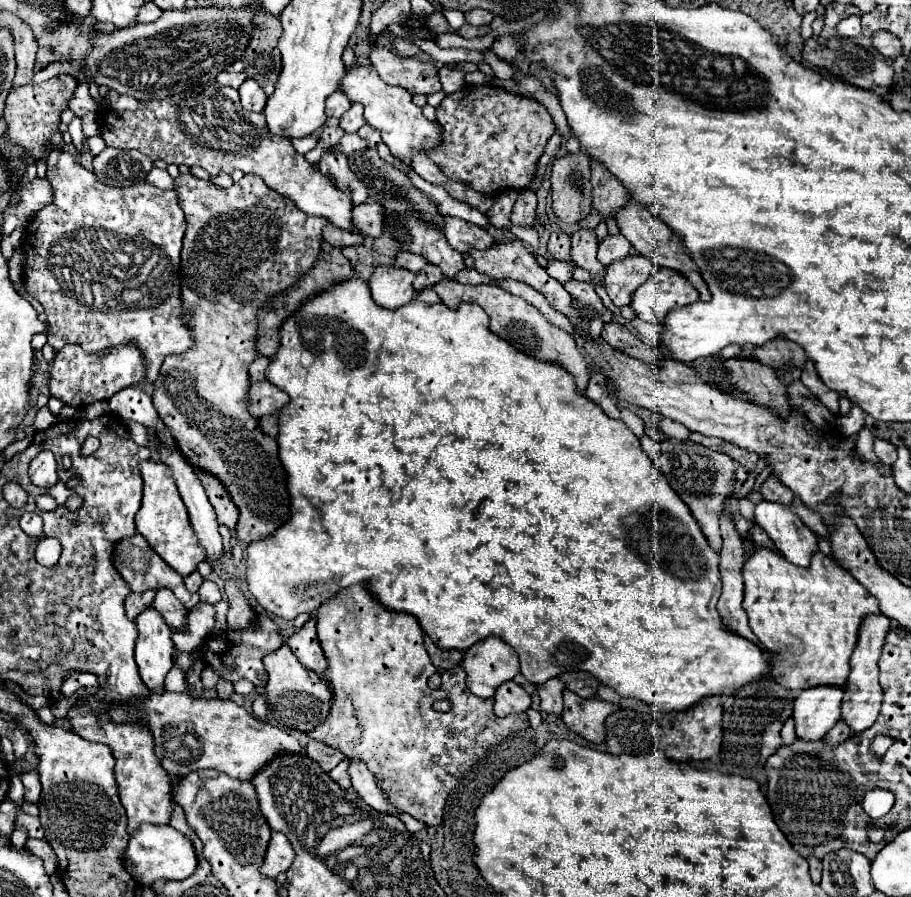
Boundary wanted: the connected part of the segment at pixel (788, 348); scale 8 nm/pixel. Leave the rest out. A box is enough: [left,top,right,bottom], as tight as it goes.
[752,337,806,367]

